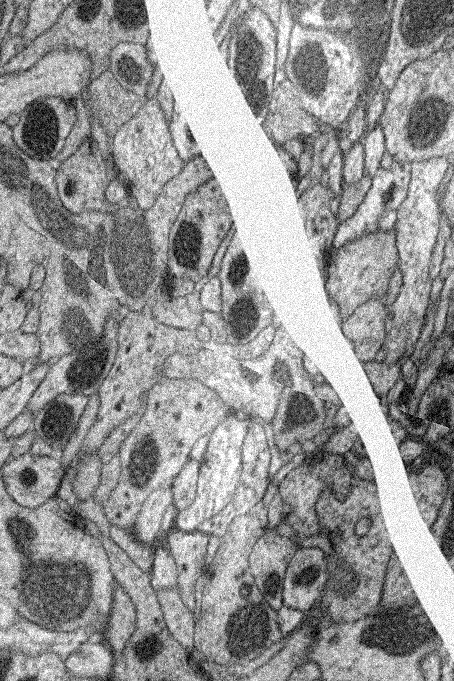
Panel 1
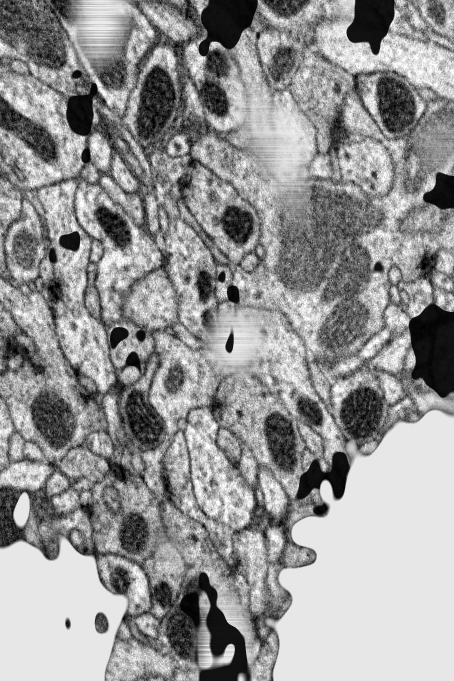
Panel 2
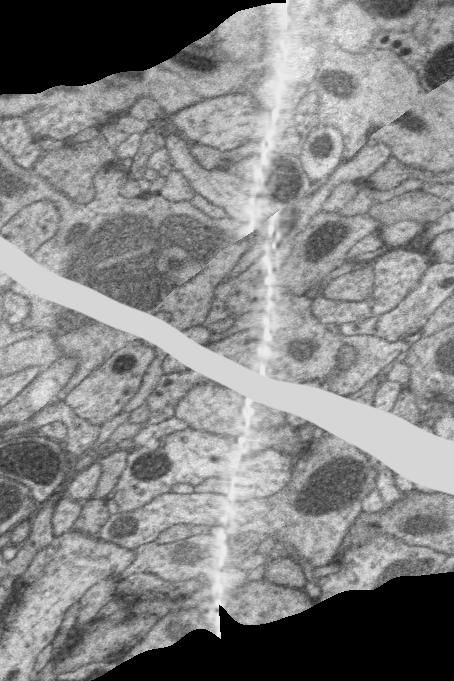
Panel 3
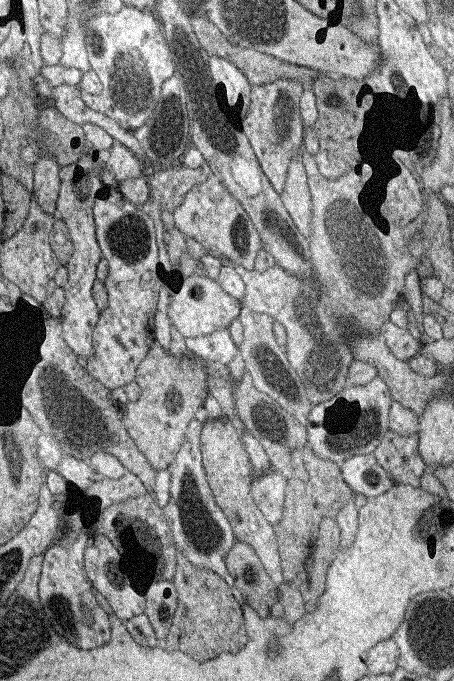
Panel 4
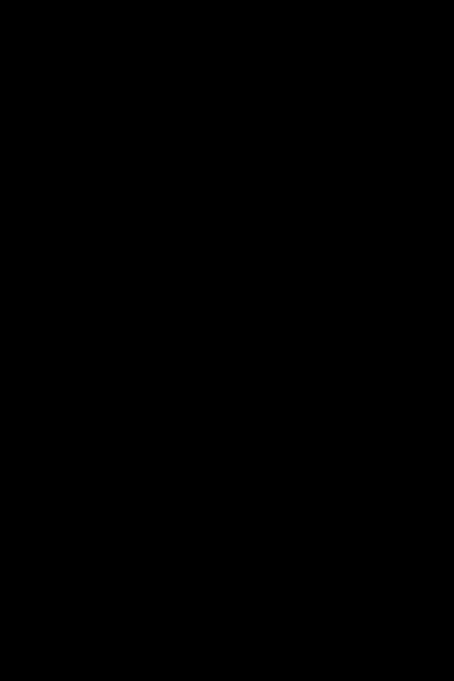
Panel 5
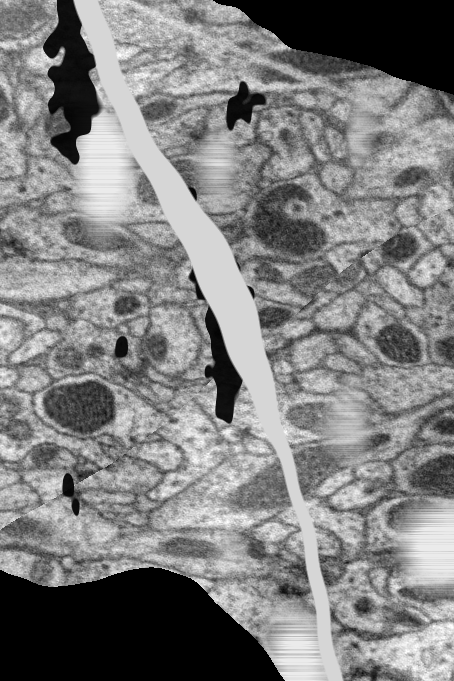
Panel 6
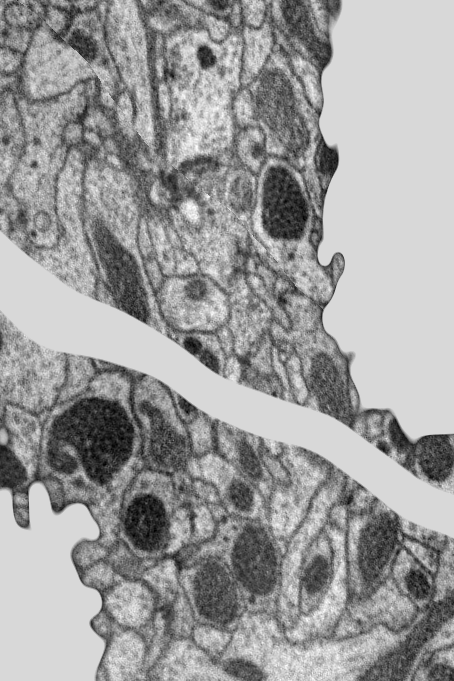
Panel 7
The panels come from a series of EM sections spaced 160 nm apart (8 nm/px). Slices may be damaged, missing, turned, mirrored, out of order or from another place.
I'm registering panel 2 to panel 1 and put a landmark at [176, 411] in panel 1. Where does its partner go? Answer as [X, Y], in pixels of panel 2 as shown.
[247, 407]

